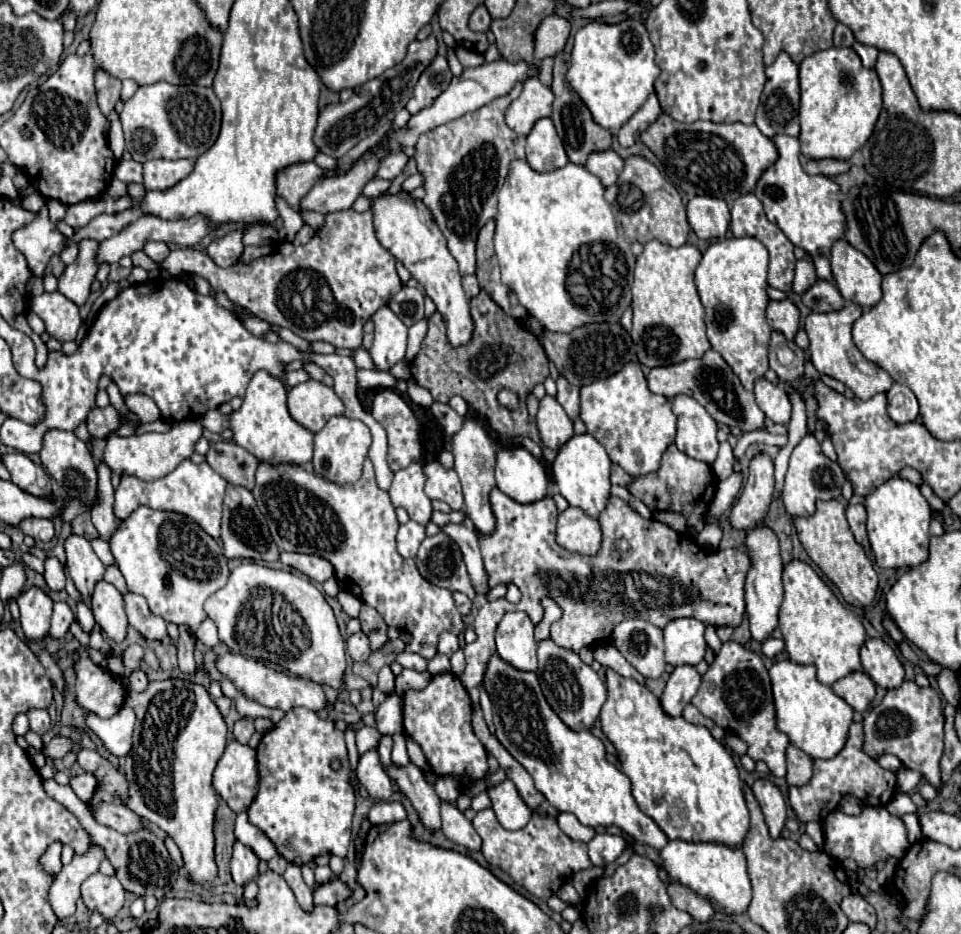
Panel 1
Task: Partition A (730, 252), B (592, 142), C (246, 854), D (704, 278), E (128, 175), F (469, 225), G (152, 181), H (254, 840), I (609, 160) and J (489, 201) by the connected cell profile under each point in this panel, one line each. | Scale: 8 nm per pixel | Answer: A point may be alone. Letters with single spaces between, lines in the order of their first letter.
A D
B
C
E
F J
G
H
I

